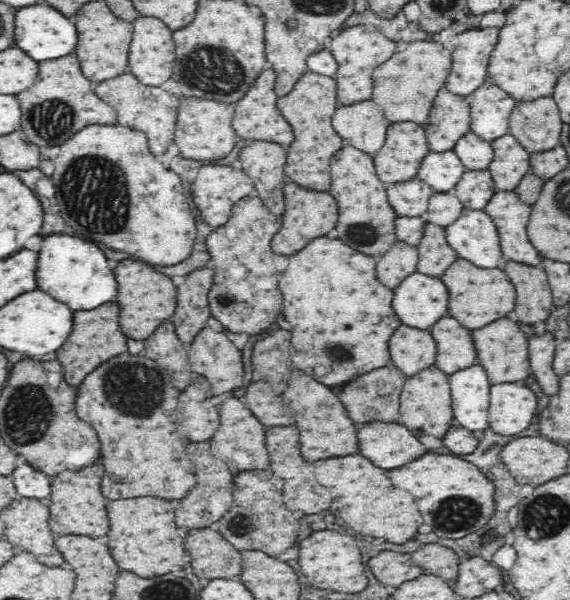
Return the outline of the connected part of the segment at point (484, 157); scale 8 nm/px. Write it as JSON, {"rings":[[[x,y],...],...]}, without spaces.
{"rings":[[[471,130],[456,142],[454,151],[459,154],[467,171],[485,170],[494,158],[490,141],[483,140]]]}

